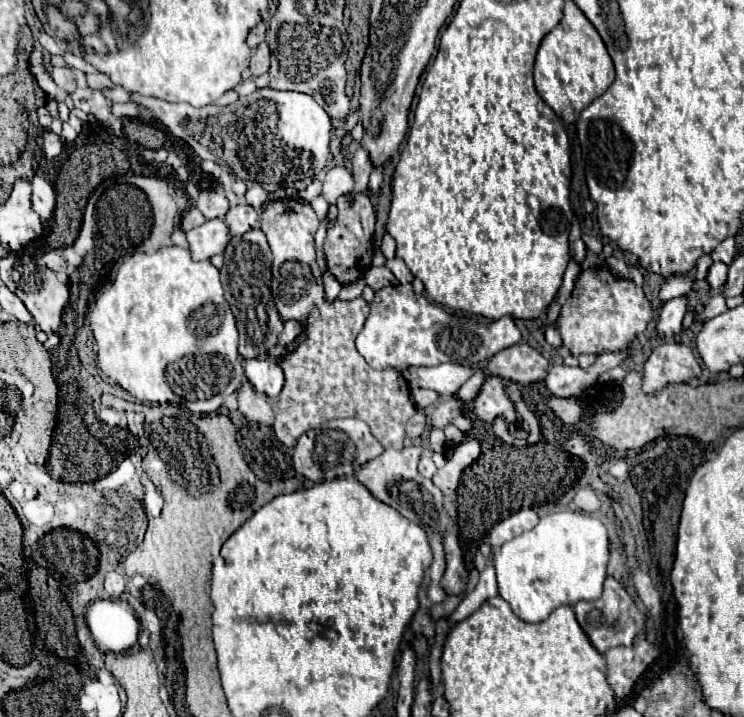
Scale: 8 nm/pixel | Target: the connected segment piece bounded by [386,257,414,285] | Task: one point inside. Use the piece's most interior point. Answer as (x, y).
(402, 273)

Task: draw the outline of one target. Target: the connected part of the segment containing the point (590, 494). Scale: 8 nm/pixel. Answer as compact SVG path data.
M580 489L574 495L574 505L586 513L596 513L600 511L600 501L592 489Z

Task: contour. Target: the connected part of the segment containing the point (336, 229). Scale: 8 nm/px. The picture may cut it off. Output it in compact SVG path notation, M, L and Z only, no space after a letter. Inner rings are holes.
M364 193L356 195L352 205L348 203L346 195L338 199L338 221L328 231L328 237L324 243L324 255L328 261L330 273L340 283L350 283L350 281L358 279L368 269L370 257L372 257L370 235L374 233L374 223L376 223L376 215L374 215L374 207L372 207L372 201L368 195L364 195ZM360 257L366 257L366 259L360 259Z

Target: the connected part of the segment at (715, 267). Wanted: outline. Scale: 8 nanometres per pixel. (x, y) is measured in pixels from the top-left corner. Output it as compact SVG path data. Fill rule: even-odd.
M712 263L710 271L708 271L708 283L712 289L720 289L724 287L728 279L728 267L724 263Z

